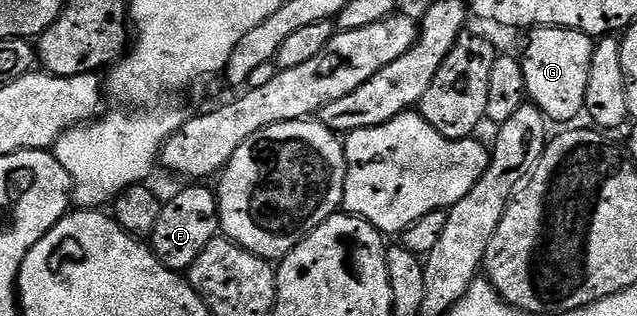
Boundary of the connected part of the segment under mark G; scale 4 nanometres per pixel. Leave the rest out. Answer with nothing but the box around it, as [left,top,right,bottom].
[520,26,595,124]

